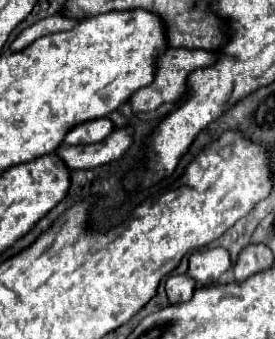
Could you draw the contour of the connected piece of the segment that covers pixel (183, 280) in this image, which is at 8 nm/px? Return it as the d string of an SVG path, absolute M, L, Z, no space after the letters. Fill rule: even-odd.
M172 275L166 281L166 293L170 303L180 303L180 301L188 301L194 295L194 281L188 275Z

